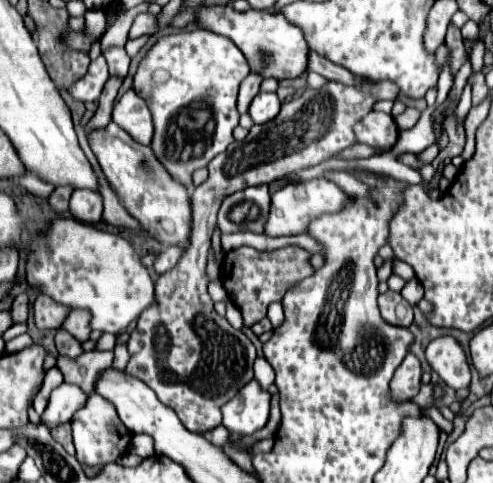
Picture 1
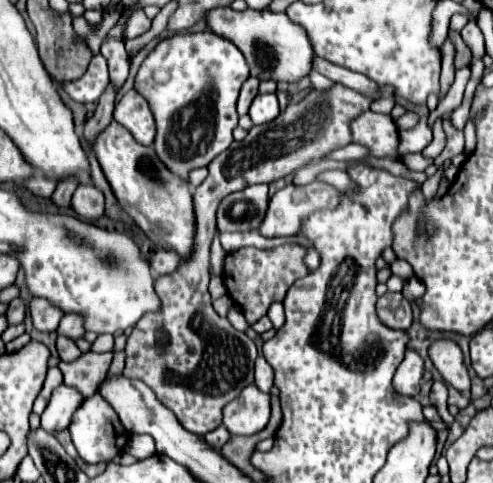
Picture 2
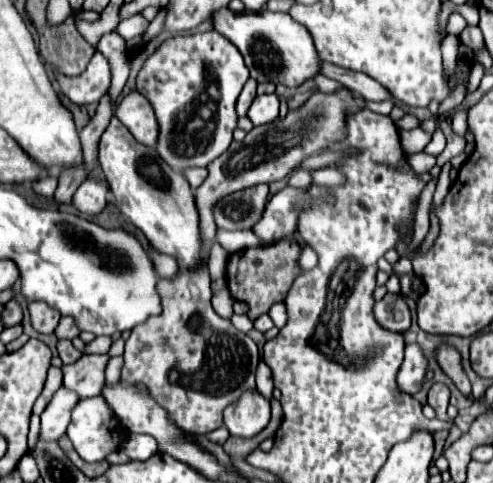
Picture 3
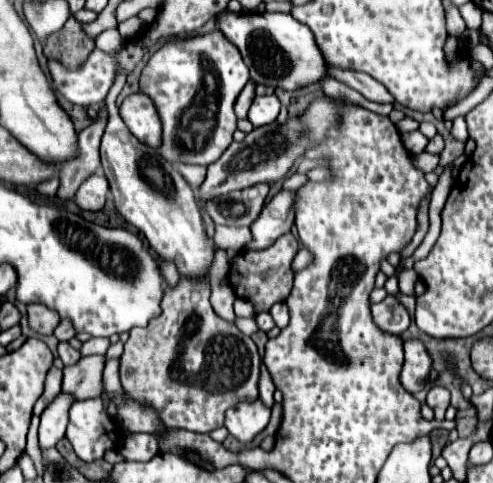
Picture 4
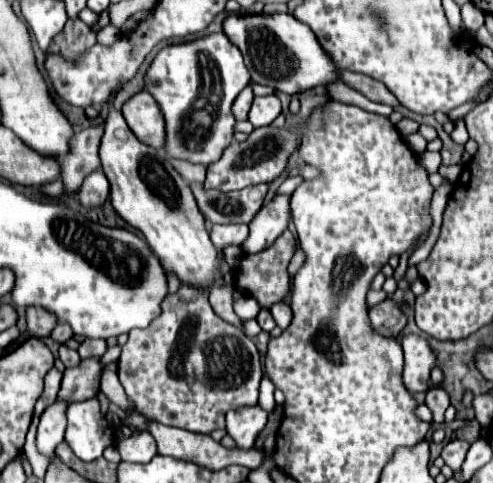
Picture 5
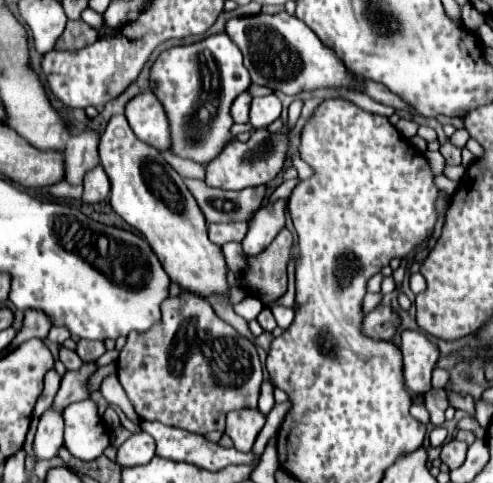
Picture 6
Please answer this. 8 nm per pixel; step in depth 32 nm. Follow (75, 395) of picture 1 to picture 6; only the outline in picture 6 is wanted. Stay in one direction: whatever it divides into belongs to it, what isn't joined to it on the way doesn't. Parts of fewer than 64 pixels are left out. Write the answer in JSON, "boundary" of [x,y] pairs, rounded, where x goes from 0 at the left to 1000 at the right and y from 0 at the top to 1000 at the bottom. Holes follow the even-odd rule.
{"boundary":[[[97,845],[97,853],[81,861],[77,894],[69,907],[73,948],[114,948],[122,923],[130,919],[126,903],[130,903],[126,853],[105,853],[105,845]]]}

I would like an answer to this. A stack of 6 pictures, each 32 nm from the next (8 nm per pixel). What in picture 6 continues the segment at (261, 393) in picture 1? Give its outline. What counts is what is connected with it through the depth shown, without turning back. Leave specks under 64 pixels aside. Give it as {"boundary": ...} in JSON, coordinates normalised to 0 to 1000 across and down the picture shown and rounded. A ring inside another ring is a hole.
{"boundary":[[[499,845],[462,853],[458,861],[458,899],[475,911],[475,928],[487,936],[507,936],[511,919],[531,890],[540,861],[523,845]]]}

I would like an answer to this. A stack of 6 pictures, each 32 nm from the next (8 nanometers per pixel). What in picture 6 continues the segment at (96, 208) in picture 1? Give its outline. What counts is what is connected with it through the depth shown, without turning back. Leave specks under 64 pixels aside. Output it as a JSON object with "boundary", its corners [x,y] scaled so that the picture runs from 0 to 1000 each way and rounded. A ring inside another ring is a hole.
{"boundary":[[[195,344],[170,369],[166,418],[170,422],[199,422],[199,418],[215,414],[219,402],[223,402],[223,373],[219,373],[211,348],[207,344]]]}

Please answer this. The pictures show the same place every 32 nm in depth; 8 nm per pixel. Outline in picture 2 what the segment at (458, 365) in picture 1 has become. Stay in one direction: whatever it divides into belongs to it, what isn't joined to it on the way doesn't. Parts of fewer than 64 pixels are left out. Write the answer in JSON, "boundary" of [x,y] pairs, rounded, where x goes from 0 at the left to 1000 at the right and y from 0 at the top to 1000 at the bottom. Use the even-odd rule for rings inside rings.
{"boundary":[[[897,700],[876,708],[868,720],[868,737],[880,762],[901,778],[901,791],[925,799],[925,807],[953,807],[953,778],[941,754],[941,733],[921,704]]]}

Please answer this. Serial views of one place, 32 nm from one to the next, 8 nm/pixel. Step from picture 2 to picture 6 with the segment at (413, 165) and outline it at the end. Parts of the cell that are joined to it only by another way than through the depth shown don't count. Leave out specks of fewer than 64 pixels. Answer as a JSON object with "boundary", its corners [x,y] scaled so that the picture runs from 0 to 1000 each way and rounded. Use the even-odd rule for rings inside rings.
{"boundary":[[[860,315],[860,331],[868,331],[872,348],[880,360],[897,360],[897,348],[901,348],[901,327],[892,315]]]}

